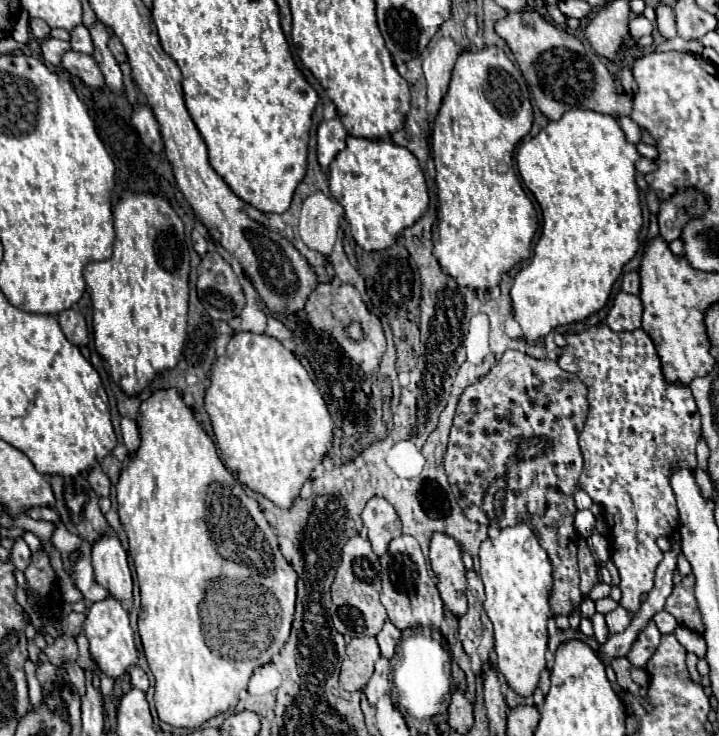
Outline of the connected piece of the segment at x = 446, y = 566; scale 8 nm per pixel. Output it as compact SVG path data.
M432 533L430 539L430 567L436 577L436 587L444 605L456 615L466 613L466 569L462 551L454 537L446 533Z

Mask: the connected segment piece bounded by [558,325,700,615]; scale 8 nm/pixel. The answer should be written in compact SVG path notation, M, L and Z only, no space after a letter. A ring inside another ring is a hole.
M596 325L584 333L568 333L558 365L564 371L576 373L588 387L590 411L580 437L584 455L580 487L604 509L610 527L610 559L614 561L622 579L620 607L636 615L642 605L642 595L644 591L652 589L654 571L662 561L662 551L656 545L656 537L672 535L678 527L676 499L668 481L670 473L676 467L696 469L696 443L700 439L698 407L688 385L666 381L654 343L642 329L616 333L608 329L608 325Z

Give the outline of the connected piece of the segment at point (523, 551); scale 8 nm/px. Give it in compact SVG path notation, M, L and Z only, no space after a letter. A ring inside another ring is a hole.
M518 523L480 545L480 577L486 589L484 609L494 625L496 667L514 693L530 697L538 687L542 669L546 669L546 621L552 615L548 607L548 591L552 587L548 555L538 545L532 529L526 523Z

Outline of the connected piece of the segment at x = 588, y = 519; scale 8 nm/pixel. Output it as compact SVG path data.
M580 509L576 513L576 521L574 521L574 527L578 529L578 533L582 537L590 537L592 529L594 529L594 513L590 509Z

